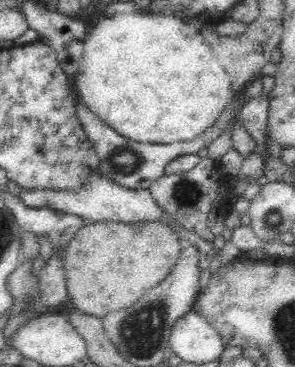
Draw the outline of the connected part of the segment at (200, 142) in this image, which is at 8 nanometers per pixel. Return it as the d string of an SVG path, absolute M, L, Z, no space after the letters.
M259 72L257 77L253 81L250 81L247 87L244 87L243 91L233 94L228 108L219 116L215 124L213 124L211 128L205 130L205 132L199 134L195 140L189 140L189 142L177 142L177 144L144 144L143 142L136 142L135 140L128 140L119 135L113 128L104 124L89 110L84 102L78 102L78 98L75 96L77 117L79 117L84 131L88 134L89 141L93 143L93 147L95 147L95 151L97 151L97 155L99 155L99 171L103 173L109 181L115 182L123 186L123 188L131 190L147 189L150 182L164 175L163 168L167 166L169 162L172 162L180 155L198 154L202 149L208 147L215 138L219 138L221 134L227 132L227 129L230 128L234 119L240 115L245 104L249 104L249 102L255 100L255 98L267 96L263 93L263 77L262 72Z

